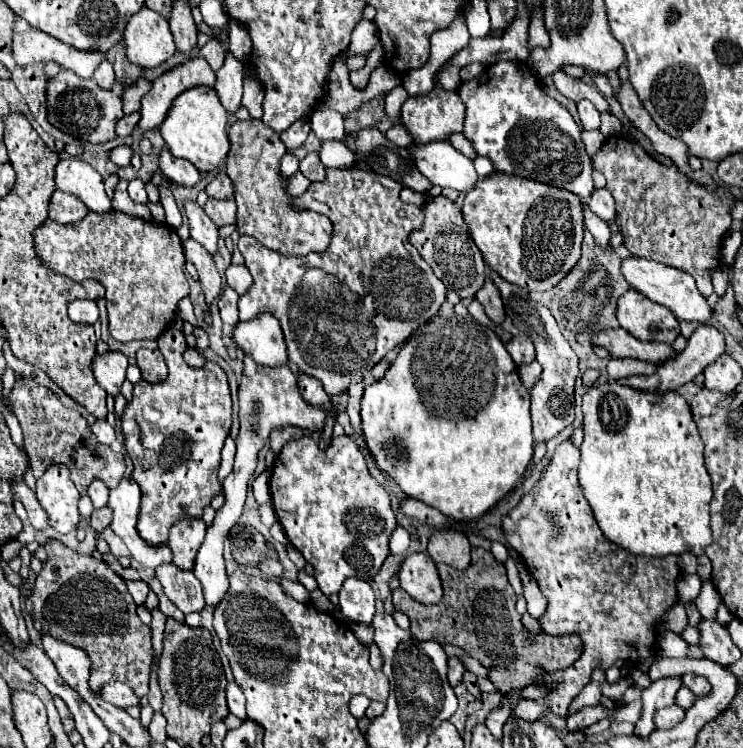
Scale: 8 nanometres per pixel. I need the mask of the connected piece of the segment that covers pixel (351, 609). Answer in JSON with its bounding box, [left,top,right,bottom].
[338,578,374,624]

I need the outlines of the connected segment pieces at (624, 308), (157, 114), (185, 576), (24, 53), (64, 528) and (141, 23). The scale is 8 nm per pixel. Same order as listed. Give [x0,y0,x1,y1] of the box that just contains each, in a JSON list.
[[616,288,680,344],[140,58,214,130],[158,564,204,614],[12,30,106,78],[36,466,80,534],[124,6,174,68]]

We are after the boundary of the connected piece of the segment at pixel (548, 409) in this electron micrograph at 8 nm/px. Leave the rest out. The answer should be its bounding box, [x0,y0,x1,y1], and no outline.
[490,272,578,440]

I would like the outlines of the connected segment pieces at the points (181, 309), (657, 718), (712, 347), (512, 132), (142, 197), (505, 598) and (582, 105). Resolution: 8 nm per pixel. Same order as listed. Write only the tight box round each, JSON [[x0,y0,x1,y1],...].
[[178,296,196,326],[654,704,684,728],[616,326,724,396],[458,60,594,202],[128,180,148,204],[392,548,582,696],[578,100,600,130]]

